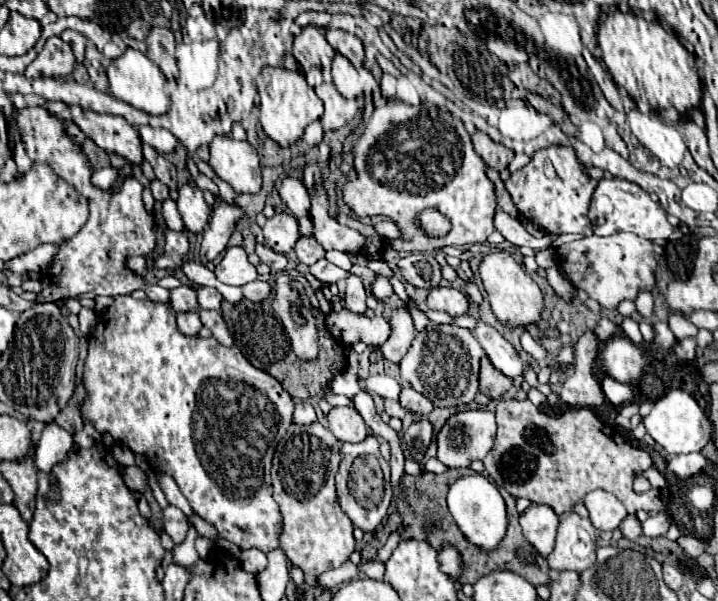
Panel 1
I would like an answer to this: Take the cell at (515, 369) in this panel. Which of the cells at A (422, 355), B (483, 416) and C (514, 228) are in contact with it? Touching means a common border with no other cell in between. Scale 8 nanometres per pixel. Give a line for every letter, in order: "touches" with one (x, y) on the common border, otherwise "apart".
A: touches (478, 342)
B: apart
C: apart

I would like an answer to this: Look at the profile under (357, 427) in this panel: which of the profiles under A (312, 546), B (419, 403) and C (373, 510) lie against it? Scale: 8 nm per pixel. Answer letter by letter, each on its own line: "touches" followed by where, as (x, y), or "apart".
A: touches (334, 435)
B: apart
C: touches (356, 442)

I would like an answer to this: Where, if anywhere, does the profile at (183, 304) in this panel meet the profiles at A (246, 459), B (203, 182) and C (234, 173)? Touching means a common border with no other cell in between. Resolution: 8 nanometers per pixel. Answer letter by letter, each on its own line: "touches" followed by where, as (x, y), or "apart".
A: touches (171, 307)
B: apart
C: apart

